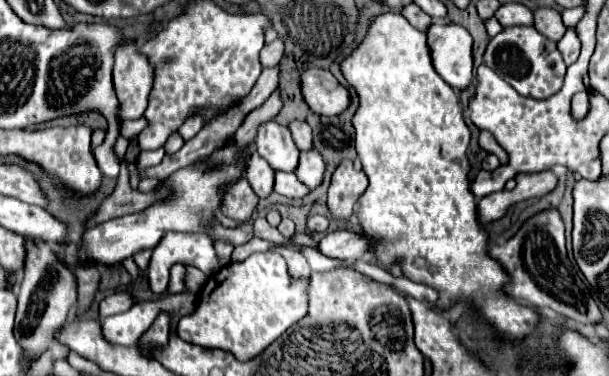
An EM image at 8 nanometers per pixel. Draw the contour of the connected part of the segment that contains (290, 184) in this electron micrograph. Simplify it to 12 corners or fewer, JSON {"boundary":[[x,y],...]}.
{"boundary":[[276,173],[274,191],[288,199],[310,193],[294,173]]}

